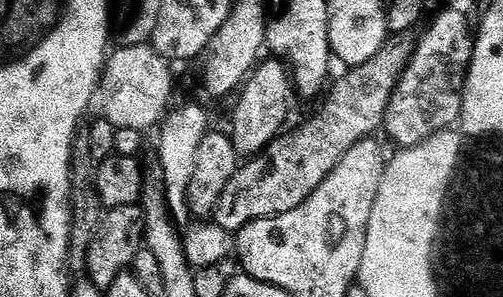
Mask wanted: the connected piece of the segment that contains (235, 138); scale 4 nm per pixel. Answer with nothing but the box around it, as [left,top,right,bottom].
[227,58,295,157]

